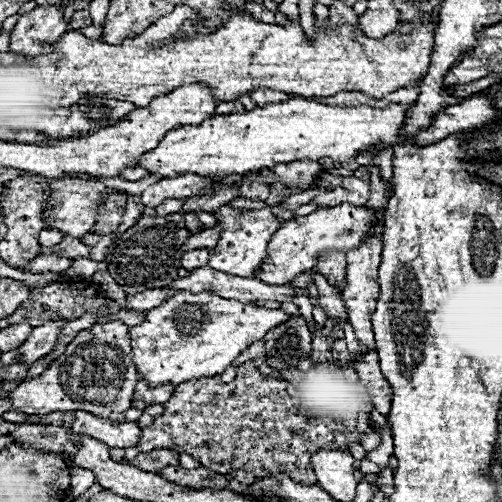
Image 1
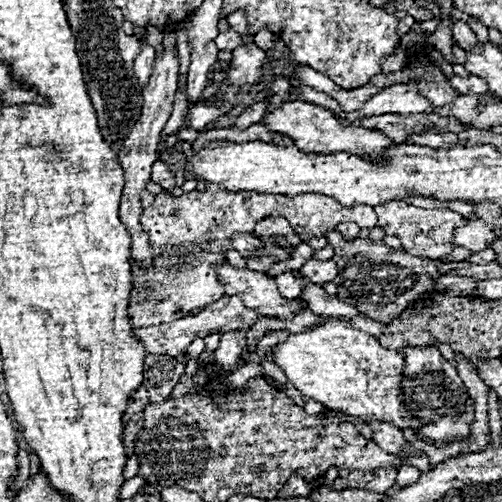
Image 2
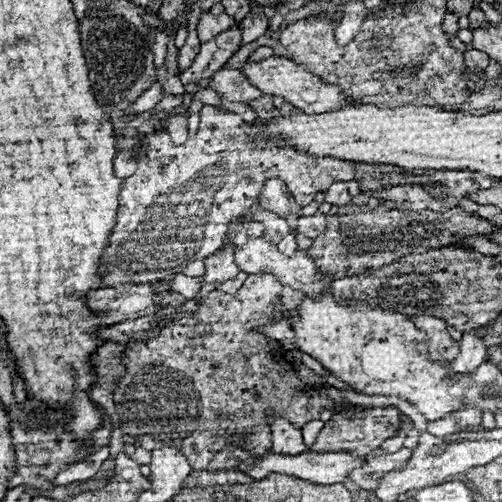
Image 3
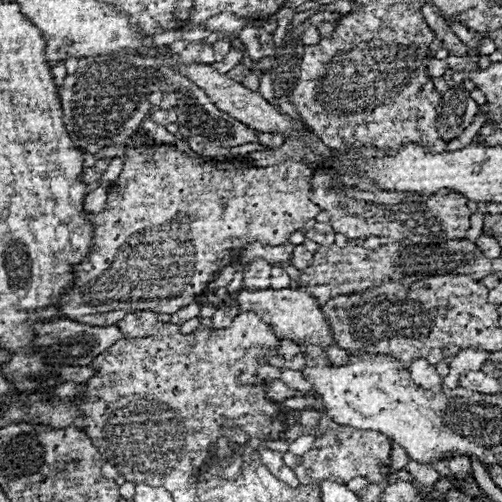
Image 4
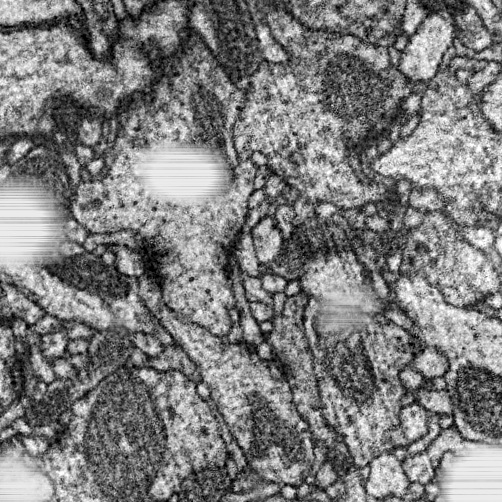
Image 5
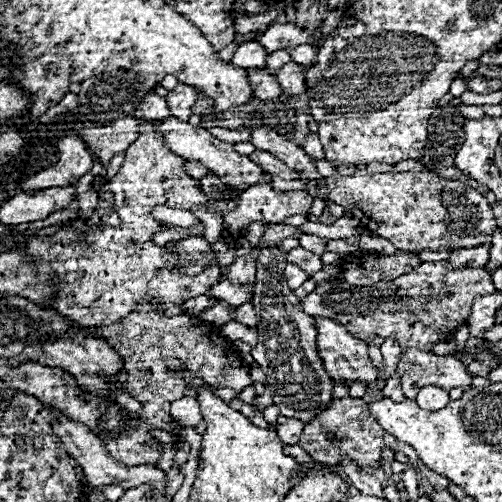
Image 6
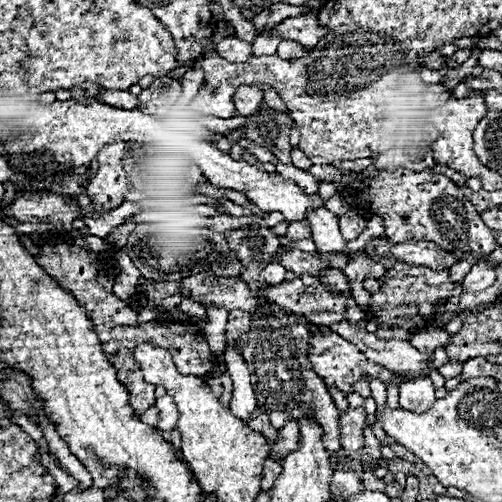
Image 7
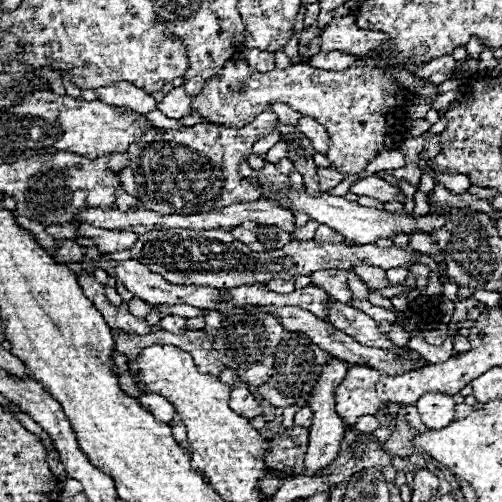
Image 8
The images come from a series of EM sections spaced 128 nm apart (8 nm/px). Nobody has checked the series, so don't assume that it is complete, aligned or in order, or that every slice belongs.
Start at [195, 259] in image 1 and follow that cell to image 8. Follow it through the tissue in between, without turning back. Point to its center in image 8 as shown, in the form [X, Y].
[323, 235]

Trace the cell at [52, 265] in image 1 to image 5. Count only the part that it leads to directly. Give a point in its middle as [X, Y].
[387, 477]

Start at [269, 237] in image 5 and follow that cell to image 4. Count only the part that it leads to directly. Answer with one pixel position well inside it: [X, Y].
[257, 277]

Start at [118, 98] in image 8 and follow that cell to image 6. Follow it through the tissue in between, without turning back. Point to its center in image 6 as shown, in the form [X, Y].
[154, 107]

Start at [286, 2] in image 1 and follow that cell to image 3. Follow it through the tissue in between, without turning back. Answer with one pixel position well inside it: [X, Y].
[237, 6]

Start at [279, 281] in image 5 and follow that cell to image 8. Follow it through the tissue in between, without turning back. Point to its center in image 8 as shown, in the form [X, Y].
[282, 286]

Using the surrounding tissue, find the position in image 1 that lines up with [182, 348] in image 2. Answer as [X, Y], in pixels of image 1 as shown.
[337, 323]

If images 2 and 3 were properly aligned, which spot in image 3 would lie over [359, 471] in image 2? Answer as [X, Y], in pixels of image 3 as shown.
[350, 427]

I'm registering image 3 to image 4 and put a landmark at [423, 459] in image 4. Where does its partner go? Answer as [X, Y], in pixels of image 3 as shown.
[438, 428]

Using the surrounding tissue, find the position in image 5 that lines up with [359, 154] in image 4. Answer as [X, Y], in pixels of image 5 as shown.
[191, 402]

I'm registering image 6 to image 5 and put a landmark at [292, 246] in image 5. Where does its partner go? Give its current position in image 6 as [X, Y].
[266, 303]

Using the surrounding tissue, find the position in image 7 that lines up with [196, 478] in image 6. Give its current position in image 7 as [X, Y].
[182, 474]

